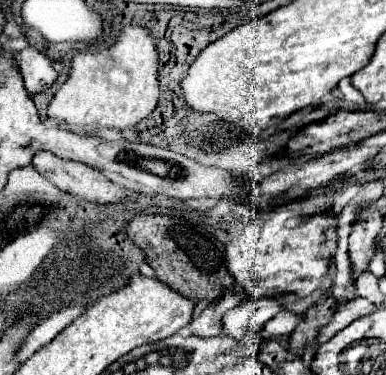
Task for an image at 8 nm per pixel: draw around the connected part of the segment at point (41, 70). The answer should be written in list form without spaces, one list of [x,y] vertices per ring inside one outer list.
[[[28,46],[26,50],[18,52],[16,62],[24,76],[24,84],[26,84],[26,90],[30,96],[48,90],[58,78],[58,72],[54,70],[52,62],[34,46]]]

